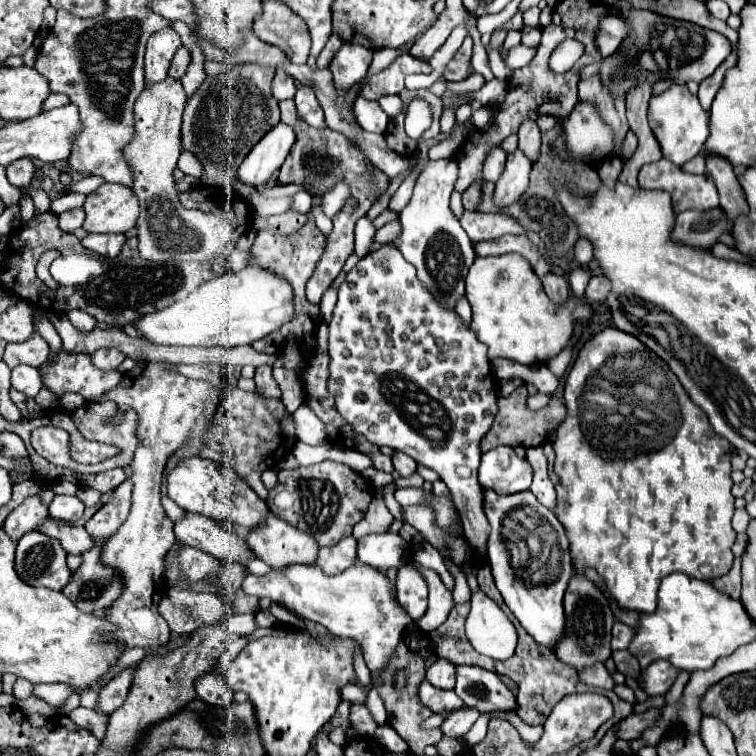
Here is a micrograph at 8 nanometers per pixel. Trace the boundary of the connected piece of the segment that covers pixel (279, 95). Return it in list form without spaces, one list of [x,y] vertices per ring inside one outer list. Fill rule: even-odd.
[[[283,67],[277,69],[277,75],[273,79],[273,95],[277,101],[283,101],[283,99],[293,99],[295,97],[295,91],[297,91],[297,85],[293,81],[293,77],[289,77]]]

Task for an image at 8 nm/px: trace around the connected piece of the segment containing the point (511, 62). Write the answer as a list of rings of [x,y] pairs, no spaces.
[[[517,45],[510,49],[504,49],[503,47],[500,49],[500,53],[506,52],[506,57],[503,59],[505,61],[505,65],[509,67],[509,69],[521,69],[521,67],[525,67],[525,61],[529,61],[533,55],[535,55],[535,49],[531,49],[531,47],[525,47],[525,45]]]

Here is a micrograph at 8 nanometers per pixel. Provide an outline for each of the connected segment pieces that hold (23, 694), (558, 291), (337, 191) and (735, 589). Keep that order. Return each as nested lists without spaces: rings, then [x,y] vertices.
[[[17,679],[15,681],[15,687],[13,687],[13,693],[17,695],[17,699],[27,699],[31,693],[33,693],[33,685],[29,683],[29,681],[25,681],[25,679]]]
[[[549,273],[547,277],[543,277],[543,287],[547,297],[555,303],[555,305],[563,305],[569,297],[569,283],[563,277],[557,277],[553,273]]]
[[[337,183],[337,187],[333,191],[327,191],[321,197],[321,209],[323,209],[325,217],[335,217],[335,213],[343,207],[347,197],[349,197],[349,187],[345,187],[345,183]]]
[[[733,563],[731,571],[727,575],[713,579],[713,587],[717,591],[723,591],[725,595],[729,595],[731,599],[739,599],[739,593],[741,593],[741,565]]]

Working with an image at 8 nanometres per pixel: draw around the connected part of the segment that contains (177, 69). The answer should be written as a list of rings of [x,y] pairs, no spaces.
[[[179,47],[179,51],[175,53],[175,57],[173,57],[173,61],[171,61],[171,67],[169,67],[169,77],[173,77],[173,79],[181,79],[181,77],[185,75],[185,71],[187,71],[189,61],[191,61],[189,51],[187,51],[185,47]]]

